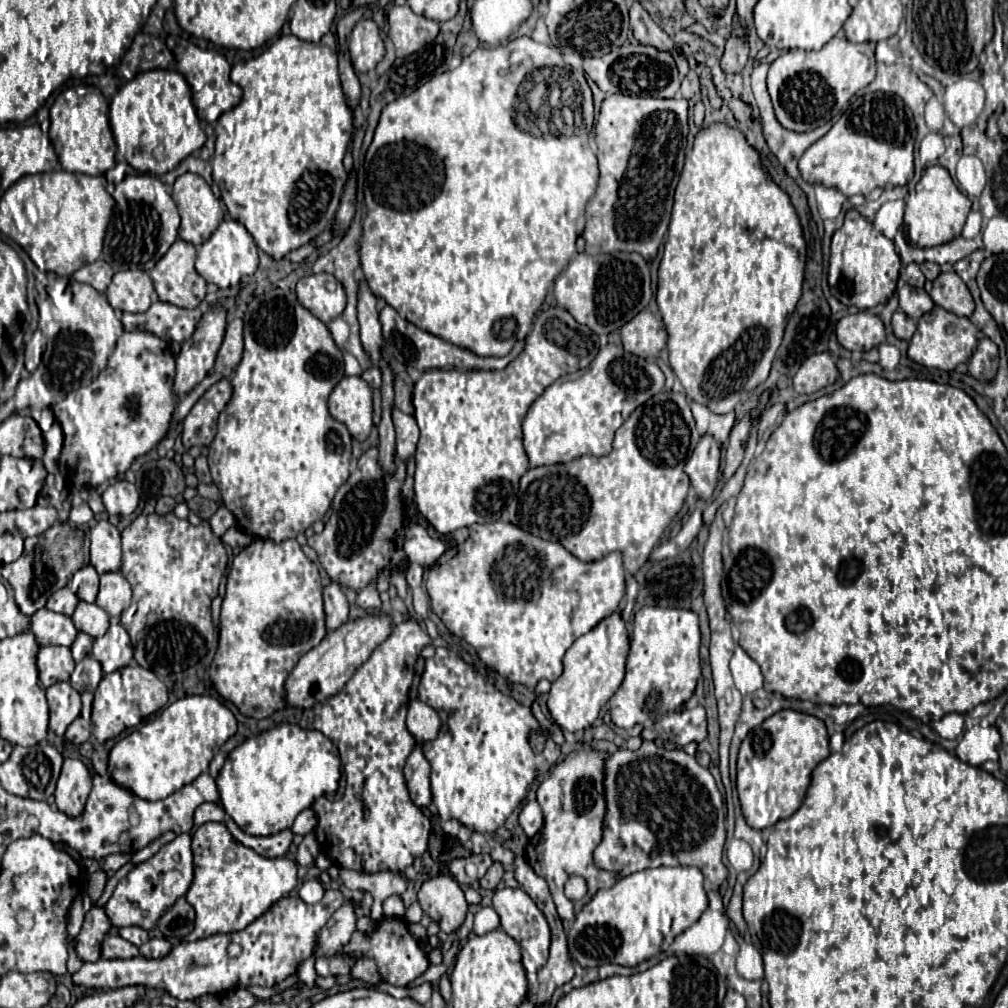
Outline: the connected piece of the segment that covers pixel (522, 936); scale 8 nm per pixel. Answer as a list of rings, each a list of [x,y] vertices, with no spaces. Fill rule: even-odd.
[[[522,888],[496,890],[496,894],[492,898],[492,908],[500,916],[502,930],[520,944],[520,948],[522,948],[522,964],[524,964],[528,982],[534,982],[536,980],[536,972],[548,960],[548,948],[550,948],[550,940],[552,940],[550,926],[548,926],[546,918],[542,916],[542,910],[534,904],[534,900]]]

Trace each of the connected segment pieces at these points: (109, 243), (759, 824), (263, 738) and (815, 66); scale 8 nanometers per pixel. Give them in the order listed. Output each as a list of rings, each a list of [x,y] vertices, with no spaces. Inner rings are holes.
[[[126,176],[114,192],[116,206],[104,238],[102,260],[106,260],[114,272],[118,270],[152,270],[154,264],[168,252],[178,238],[180,216],[174,200],[166,192],[164,184],[154,176]]]
[[[780,710],[754,728],[744,738],[738,754],[736,788],[746,822],[762,830],[774,826],[780,818],[790,818],[804,800],[812,770],[828,754],[828,732],[824,722],[816,716]]]
[[[280,724],[234,748],[218,778],[226,814],[248,834],[270,836],[292,828],[294,818],[310,808],[324,794],[336,794],[340,786],[338,748],[318,730],[302,730],[294,724]]]
[[[843,27],[819,50],[779,51],[780,56],[770,64],[768,94],[772,98],[776,120],[792,132],[808,132],[832,120],[842,106],[846,106],[848,100],[876,76],[872,44],[848,42]]]

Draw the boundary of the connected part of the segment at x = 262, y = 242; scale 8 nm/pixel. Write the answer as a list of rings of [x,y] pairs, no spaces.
[[[328,32],[328,34],[322,36],[320,42],[314,44],[314,42],[304,42],[304,40],[300,40],[292,34],[288,34],[288,36],[282,34],[258,56],[238,62],[232,68],[230,78],[242,88],[244,96],[242,96],[242,102],[236,108],[224,112],[216,123],[216,154],[210,160],[212,162],[212,180],[218,184],[222,200],[224,200],[230,216],[246,226],[246,230],[252,234],[258,248],[262,248],[272,258],[282,258],[288,252],[312,242],[318,234],[324,232],[324,228],[330,226],[330,222],[334,220],[336,210],[340,206],[342,190],[344,190],[344,184],[346,184],[346,178],[348,178],[348,174],[342,166],[342,158],[346,154],[346,148],[348,148],[348,142],[350,142],[350,136],[352,136],[352,110],[348,108],[342,86],[340,86],[338,58],[336,58],[336,36],[332,32]]]

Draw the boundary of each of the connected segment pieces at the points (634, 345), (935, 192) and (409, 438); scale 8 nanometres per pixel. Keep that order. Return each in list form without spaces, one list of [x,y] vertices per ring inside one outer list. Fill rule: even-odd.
[[[650,310],[638,312],[630,324],[620,328],[622,346],[626,352],[632,352],[640,358],[654,360],[660,350],[666,348],[666,328],[660,318],[656,318]]]
[[[942,166],[926,168],[922,180],[909,193],[904,211],[904,229],[908,240],[920,248],[932,248],[938,244],[946,244],[946,240],[954,240],[960,236],[966,216],[970,212],[972,202],[966,194],[962,194],[954,180],[950,178],[948,170]]]
[[[398,408],[392,410],[392,418],[394,418],[394,428],[396,428],[396,454],[404,462],[408,462],[408,458],[414,456],[414,450],[416,450],[418,424],[414,416],[408,416]]]

